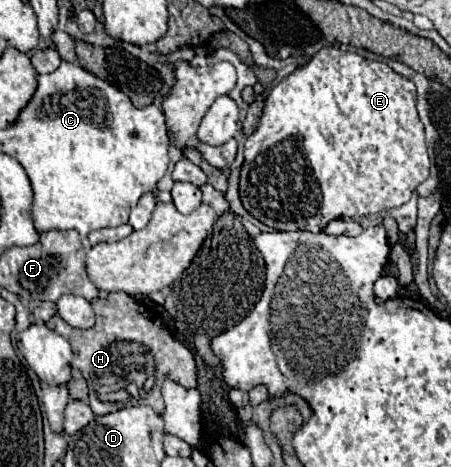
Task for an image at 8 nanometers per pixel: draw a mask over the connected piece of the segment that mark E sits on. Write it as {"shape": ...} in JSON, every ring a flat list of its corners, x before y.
{"shape":[[322,48,306,66,282,78,266,98,264,114,244,146,240,200,244,208,272,230,322,232,328,222,344,216,368,216,402,206,429,176,430,158,424,126,416,112,416,86,390,66,344,52]]}

